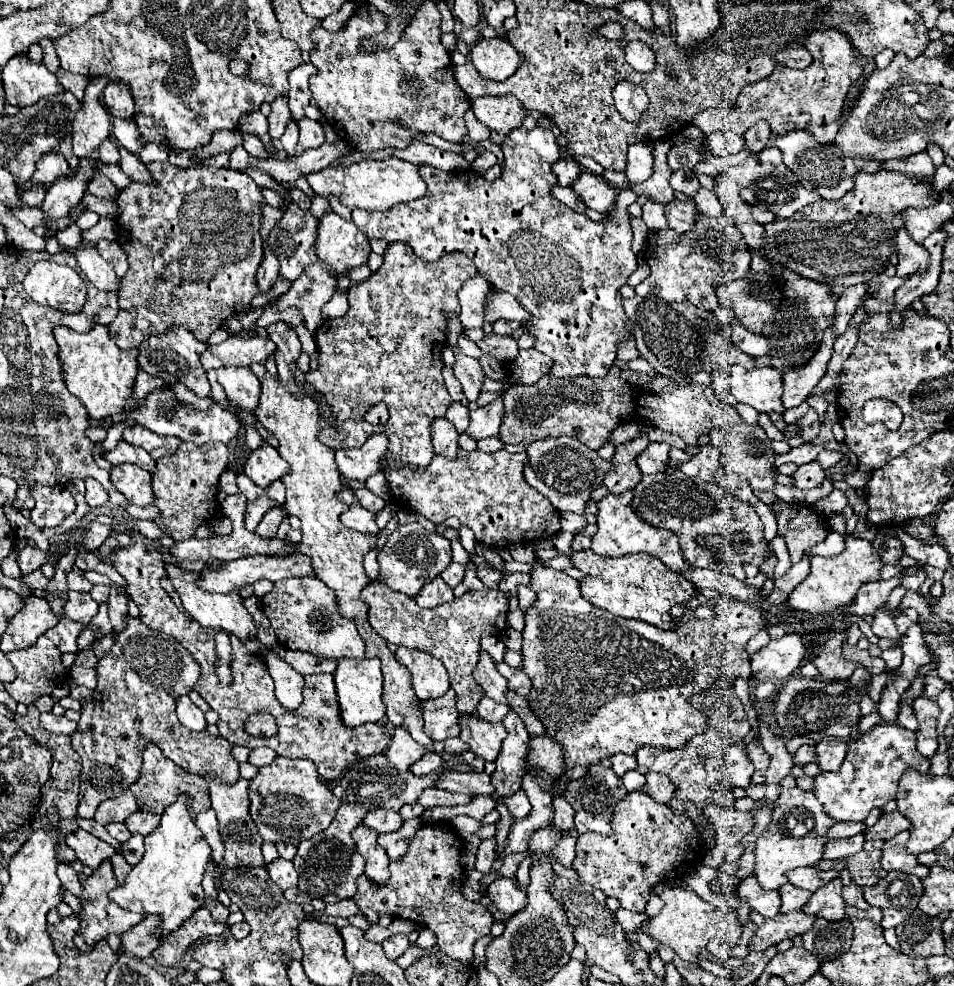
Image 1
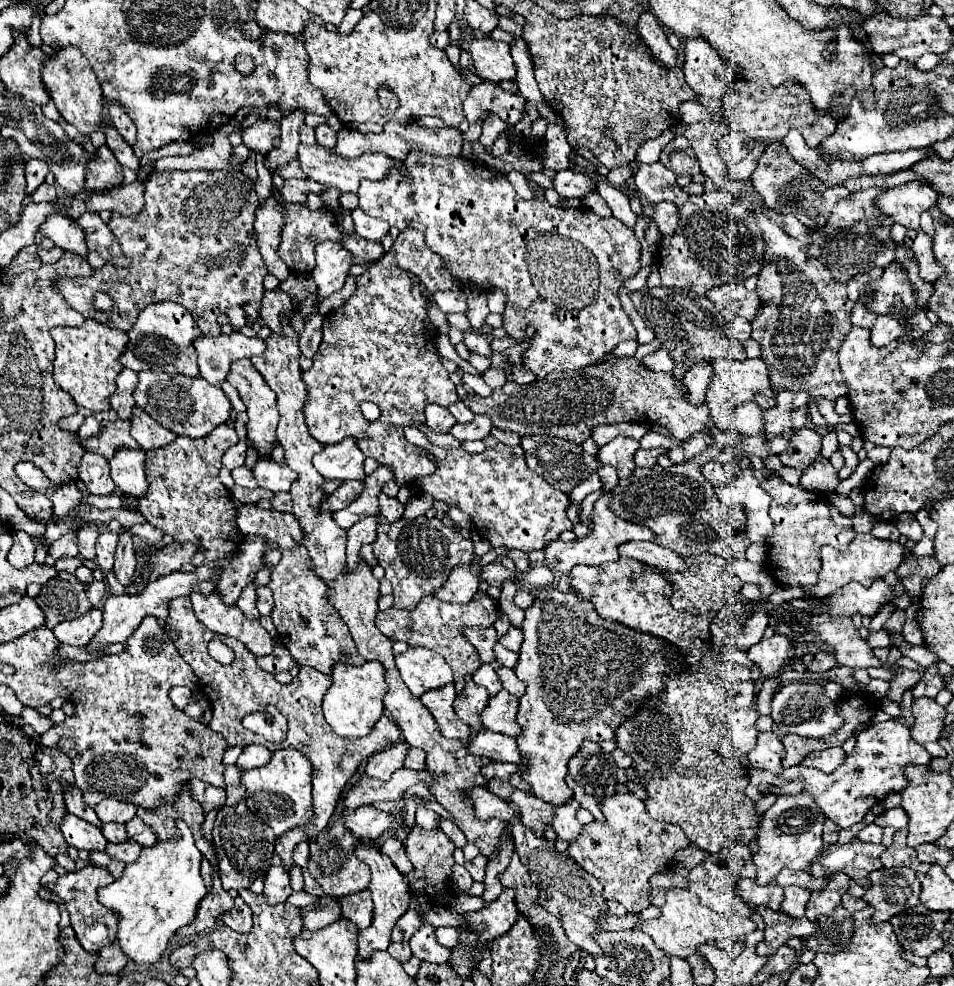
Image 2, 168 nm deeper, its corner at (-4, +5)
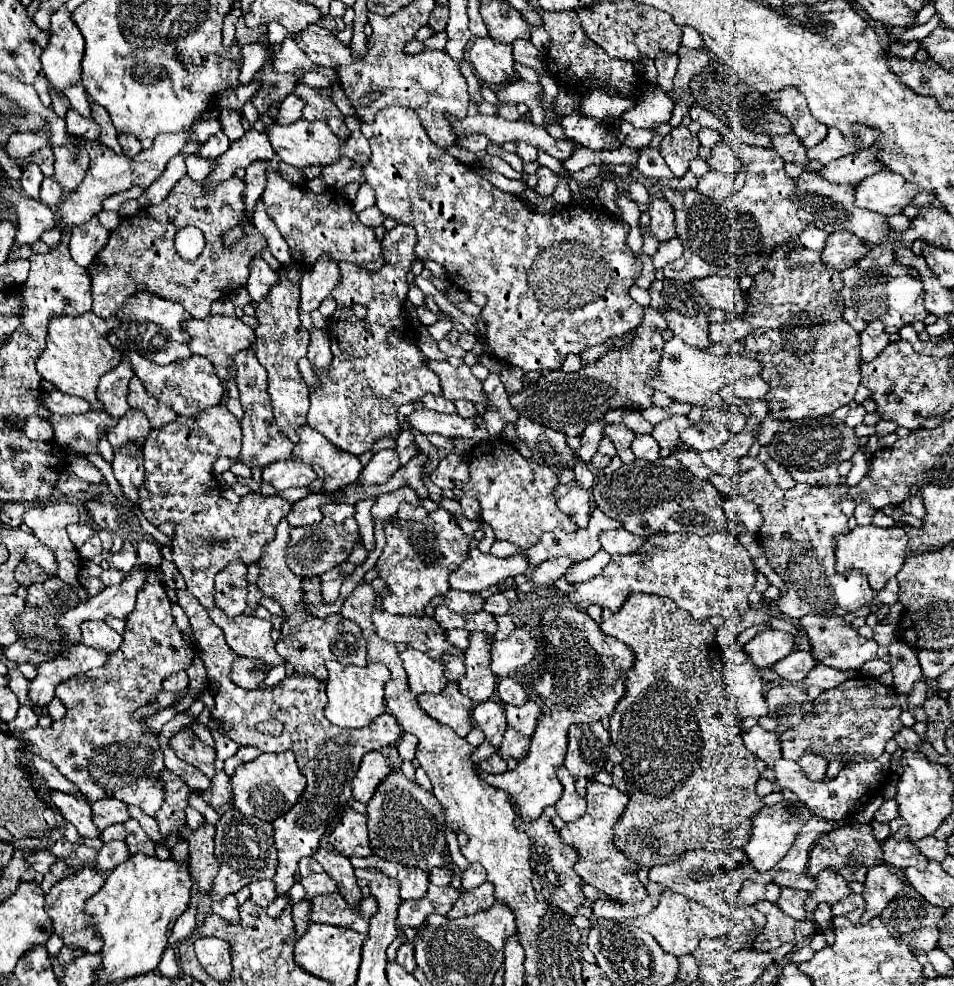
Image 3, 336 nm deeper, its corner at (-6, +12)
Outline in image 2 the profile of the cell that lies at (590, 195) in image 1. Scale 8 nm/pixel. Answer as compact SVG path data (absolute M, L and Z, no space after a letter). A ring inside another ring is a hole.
M564 169L558 171L554 181L554 189L564 195L564 197L574 197L574 199L582 199L588 193L596 191L596 181L592 179L590 173L586 171L576 171L576 169Z

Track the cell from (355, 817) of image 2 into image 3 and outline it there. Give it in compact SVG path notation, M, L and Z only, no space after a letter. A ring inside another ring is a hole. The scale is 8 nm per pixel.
M348 808L338 826L328 836L328 842L334 852L352 858L352 856L370 856L370 840L368 840L368 828L366 828L366 816L358 814L356 810Z

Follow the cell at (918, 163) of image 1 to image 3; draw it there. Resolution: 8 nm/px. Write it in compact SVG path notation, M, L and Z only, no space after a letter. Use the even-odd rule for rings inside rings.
M862 150L858 154L850 154L834 160L832 164L826 164L822 170L818 170L818 176L830 184L858 184L864 176L880 170L884 170L884 164L876 164L876 160L872 160L872 154L868 150Z

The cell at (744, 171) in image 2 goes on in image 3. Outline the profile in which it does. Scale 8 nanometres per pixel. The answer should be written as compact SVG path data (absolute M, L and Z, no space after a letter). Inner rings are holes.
M710 170L706 176L702 176L698 180L696 192L704 194L708 198L722 200L728 194L732 194L736 188L740 188L742 182L744 182L744 172L738 172L736 176L724 176L724 174L718 174L718 172Z

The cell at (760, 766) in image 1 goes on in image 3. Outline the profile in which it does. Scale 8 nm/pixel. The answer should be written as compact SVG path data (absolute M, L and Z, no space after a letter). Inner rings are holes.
M754 726L750 730L744 730L742 732L742 738L744 738L744 746L760 760L764 760L768 764L768 768L772 768L772 764L782 758L782 752L780 752L780 740L778 740L778 734L774 732L768 732L764 730L762 726Z

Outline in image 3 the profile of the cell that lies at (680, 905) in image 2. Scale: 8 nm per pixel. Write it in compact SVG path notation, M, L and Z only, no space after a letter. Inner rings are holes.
M664 890L658 898L658 906L654 906L650 914L638 916L634 920L634 926L638 926L644 932L650 932L656 938L656 942L664 948L664 952L678 958L684 954L692 954L692 950L698 946L702 938L708 938L708 936L718 938L718 936L728 934L732 930L732 920L714 914L712 910L688 900L686 896Z

